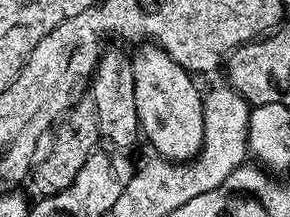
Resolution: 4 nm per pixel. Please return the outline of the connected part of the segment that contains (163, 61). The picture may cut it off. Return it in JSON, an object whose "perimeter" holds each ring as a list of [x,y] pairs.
{"perimeter":[[[148,41],[143,45],[135,48],[135,53],[131,56],[132,68],[134,69],[134,106],[138,109],[138,121],[140,122],[140,130],[143,138],[148,138],[148,143],[153,147],[155,154],[161,159],[170,159],[174,163],[186,163],[200,152],[200,146],[204,140],[204,100],[202,98],[202,91],[196,88],[196,83],[193,76],[185,67],[178,65],[178,61],[174,61],[174,57],[170,57],[170,53],[166,53],[161,47],[156,46],[155,43]]]}

